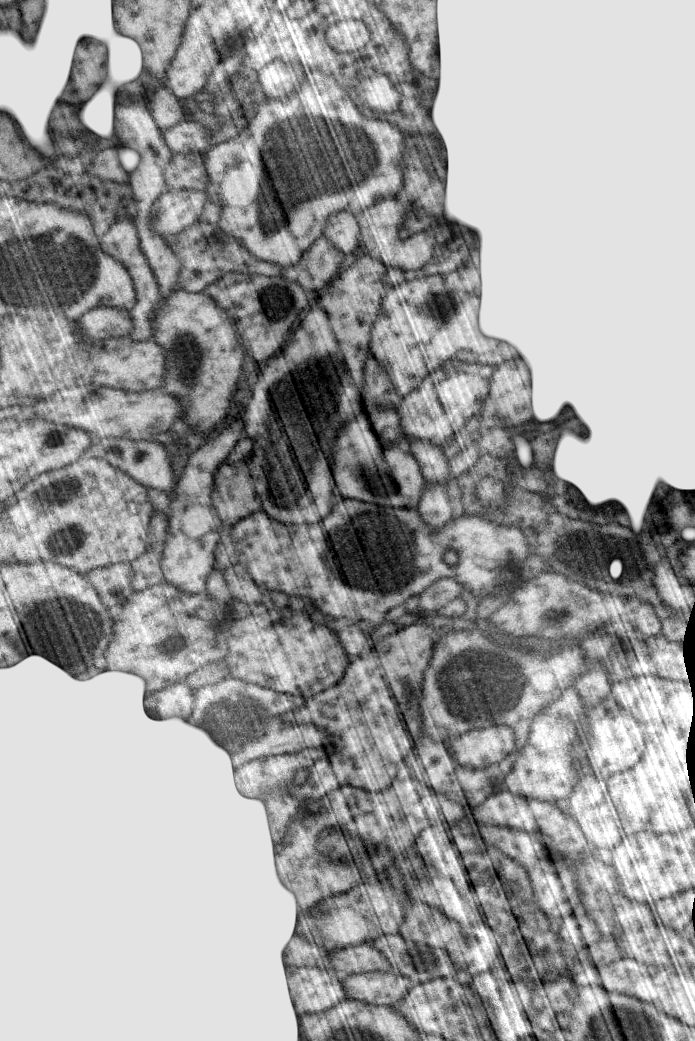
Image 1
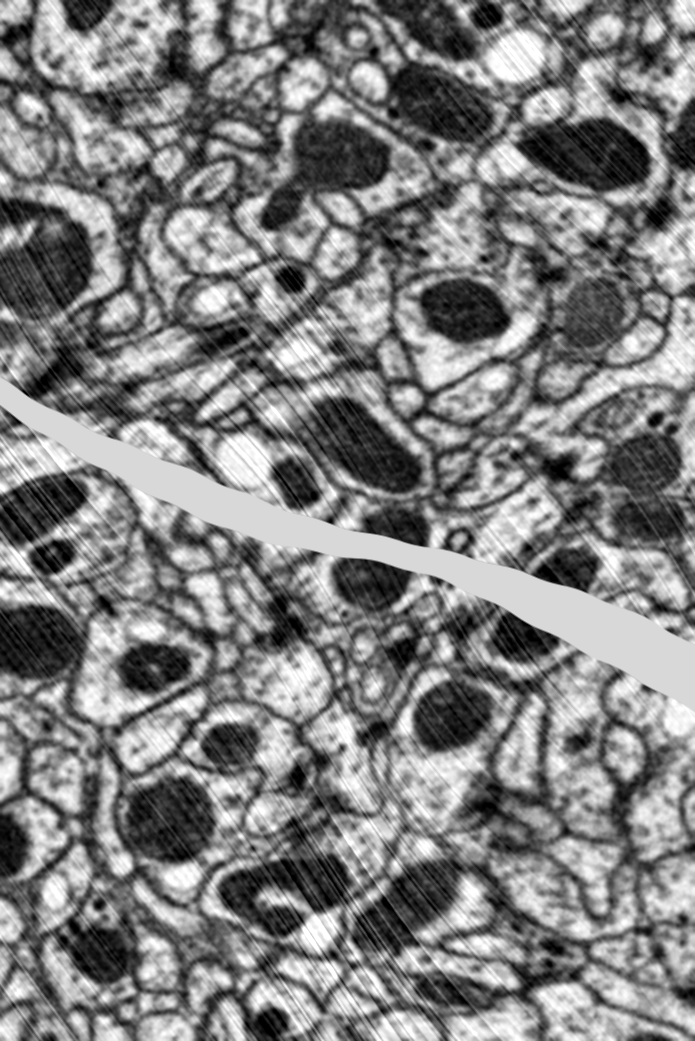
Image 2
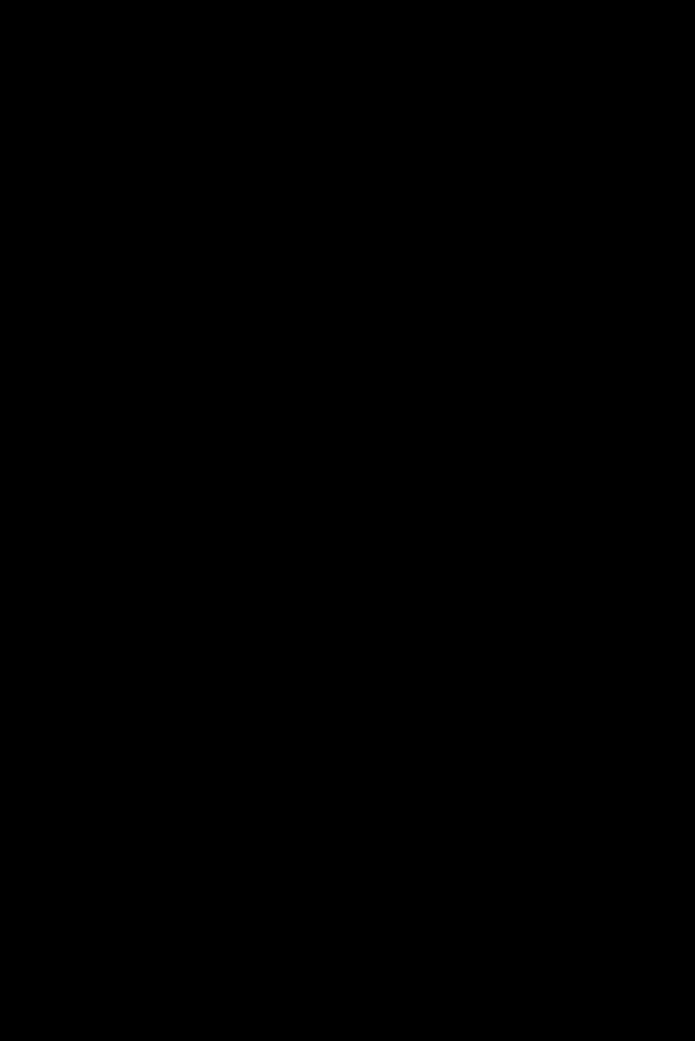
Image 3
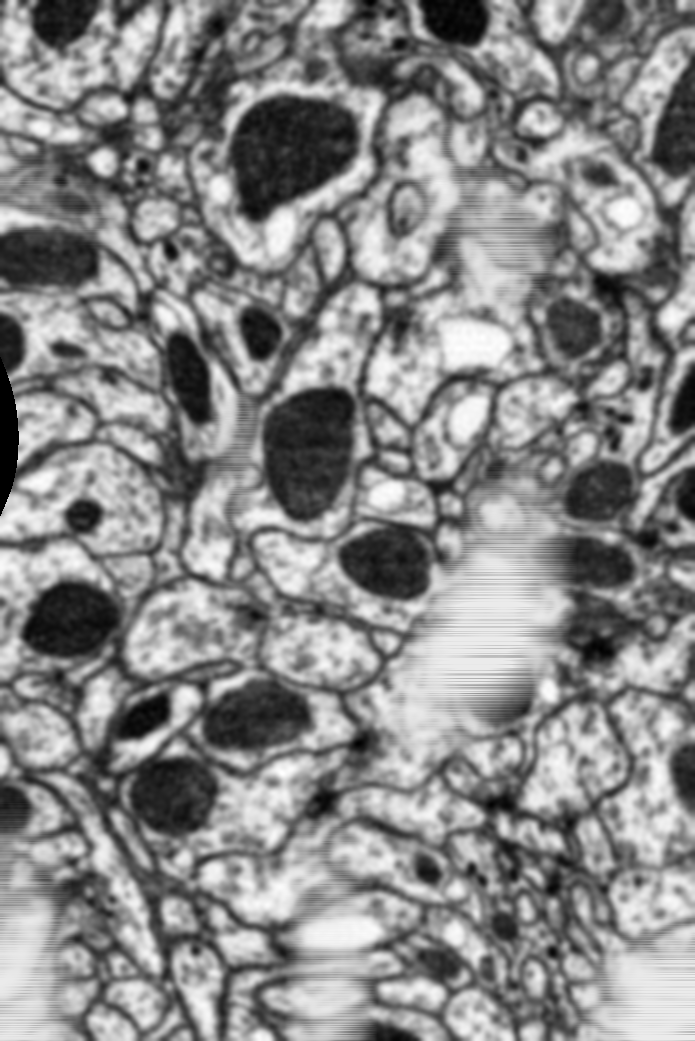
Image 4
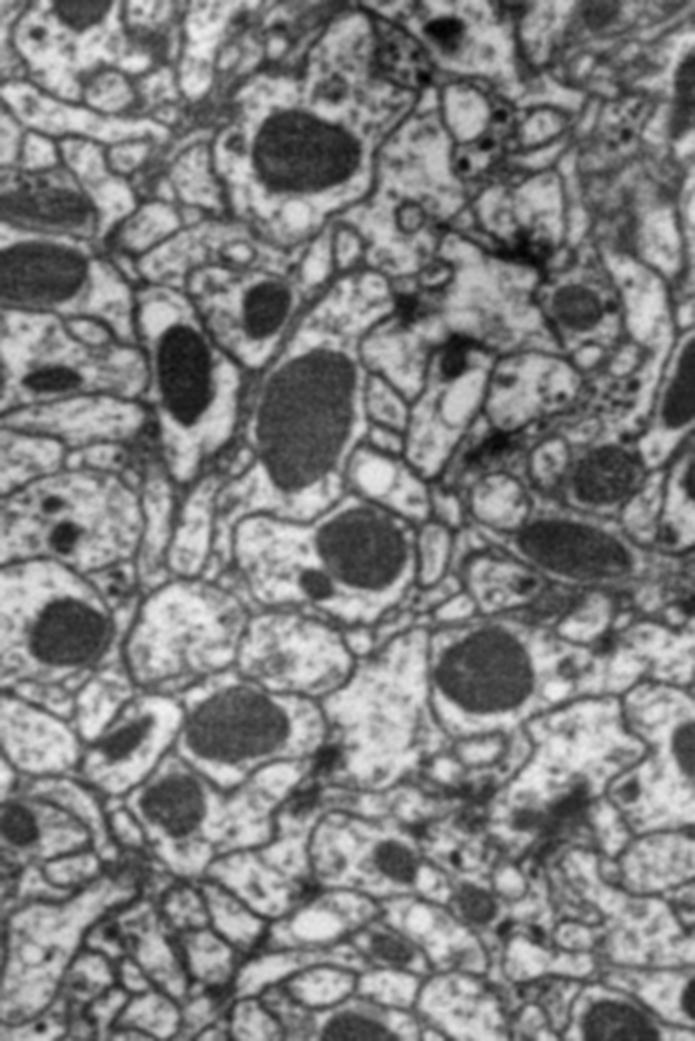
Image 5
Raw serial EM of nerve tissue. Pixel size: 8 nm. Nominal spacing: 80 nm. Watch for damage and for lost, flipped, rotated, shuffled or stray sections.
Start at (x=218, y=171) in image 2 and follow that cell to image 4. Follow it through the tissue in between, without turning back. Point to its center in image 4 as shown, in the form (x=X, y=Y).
(x=151, y=218)

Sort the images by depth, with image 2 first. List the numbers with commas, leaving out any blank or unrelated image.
2, 1, 4, 5

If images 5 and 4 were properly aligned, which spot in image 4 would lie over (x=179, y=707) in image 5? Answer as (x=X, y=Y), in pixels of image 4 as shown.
(x=194, y=697)

